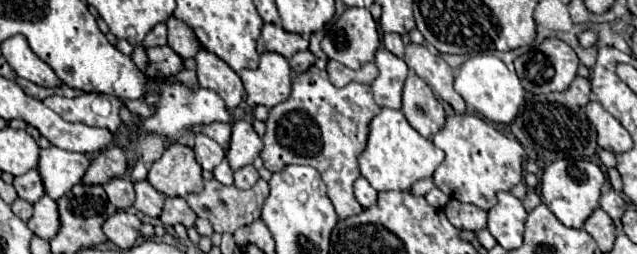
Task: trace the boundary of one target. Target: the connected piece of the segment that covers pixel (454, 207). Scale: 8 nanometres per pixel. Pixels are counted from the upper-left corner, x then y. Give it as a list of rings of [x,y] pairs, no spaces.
[[[449,200],[449,204],[445,206],[447,218],[453,226],[457,226],[459,230],[473,230],[479,232],[481,228],[487,226],[487,212],[473,206],[473,204],[463,204],[459,200]]]

